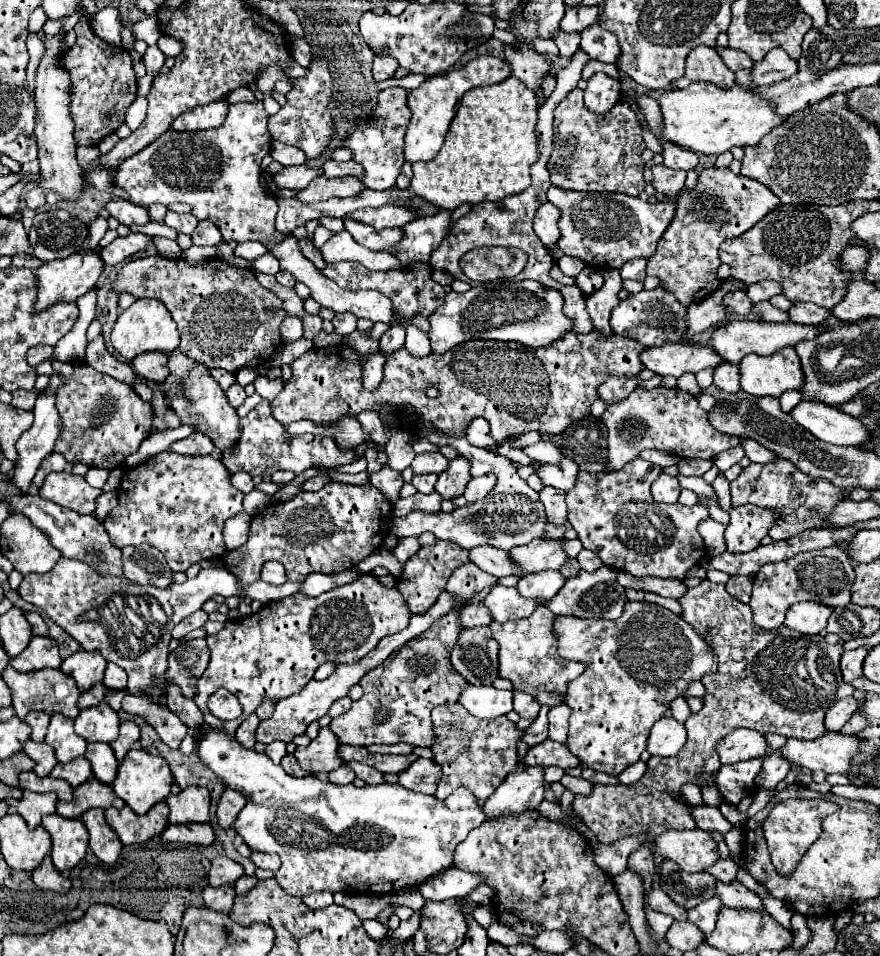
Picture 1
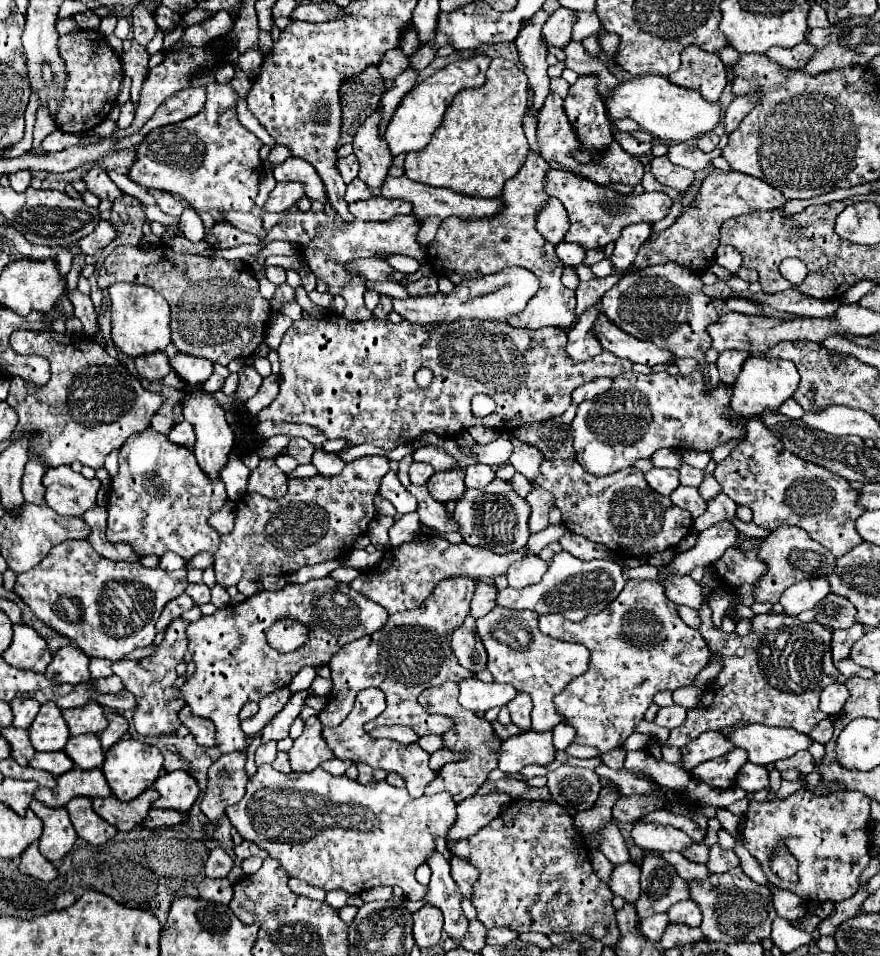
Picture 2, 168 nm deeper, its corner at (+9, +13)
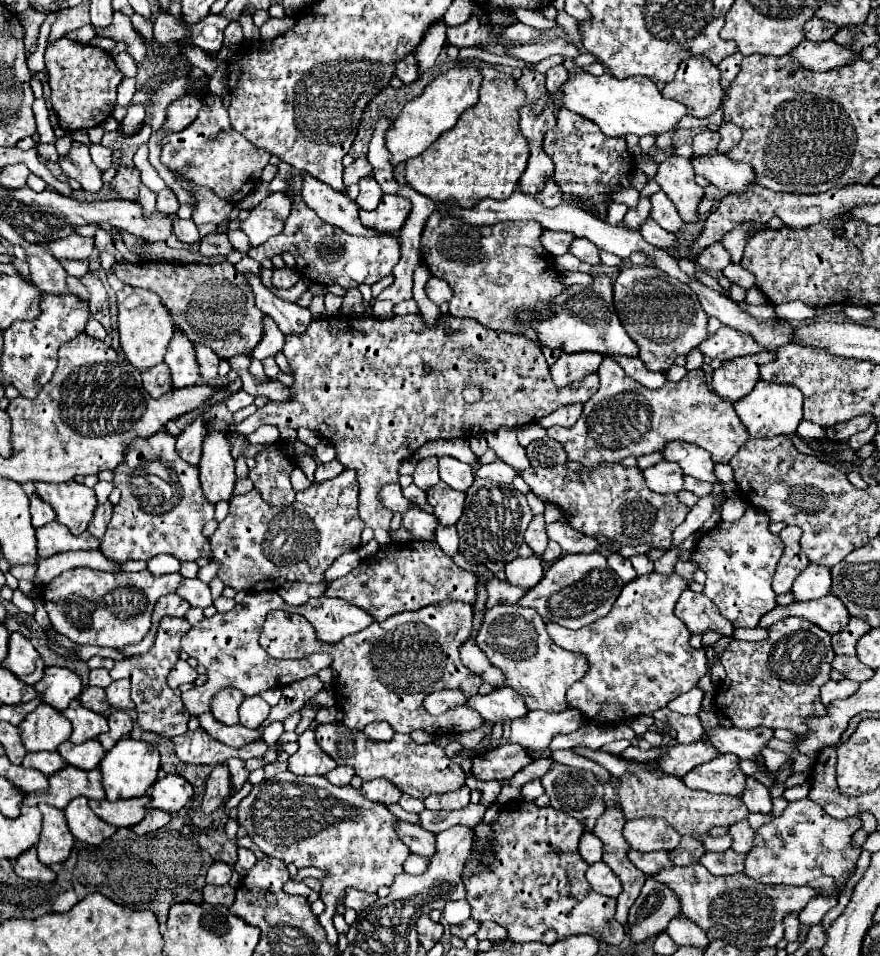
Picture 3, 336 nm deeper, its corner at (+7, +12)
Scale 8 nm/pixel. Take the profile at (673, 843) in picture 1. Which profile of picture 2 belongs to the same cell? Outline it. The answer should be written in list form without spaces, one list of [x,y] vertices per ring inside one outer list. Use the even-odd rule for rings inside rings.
[[[635,821],[631,829],[631,837],[635,845],[641,849],[651,849],[651,851],[683,851],[689,847],[693,841],[687,837],[687,833],[661,825],[661,823],[645,823],[645,821]]]

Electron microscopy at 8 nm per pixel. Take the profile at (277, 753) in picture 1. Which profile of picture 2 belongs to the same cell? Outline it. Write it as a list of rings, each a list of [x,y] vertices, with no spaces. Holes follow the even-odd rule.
[[[265,743],[265,745],[259,745],[259,749],[255,751],[255,765],[265,765],[265,763],[273,763],[275,761],[275,755],[277,755],[277,749],[275,749],[275,743]]]

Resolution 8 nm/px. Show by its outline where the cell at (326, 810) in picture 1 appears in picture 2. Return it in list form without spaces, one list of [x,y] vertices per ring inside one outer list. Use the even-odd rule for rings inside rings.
[[[261,765],[257,775],[249,779],[243,801],[231,805],[231,809],[227,809],[227,817],[245,841],[261,845],[269,857],[283,865],[289,877],[303,879],[325,891],[341,889],[349,895],[357,895],[379,885],[399,885],[407,899],[419,901],[425,896],[427,887],[415,881],[413,873],[435,849],[433,835],[445,835],[455,823],[455,807],[455,801],[445,791],[413,799],[407,789],[391,787],[387,781],[359,785],[345,775],[335,777],[321,767],[311,773],[291,771],[285,775],[275,771],[271,765]]]

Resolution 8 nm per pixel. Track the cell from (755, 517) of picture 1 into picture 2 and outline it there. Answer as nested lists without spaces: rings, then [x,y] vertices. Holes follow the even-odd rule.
[[[729,521],[701,531],[697,543],[691,549],[677,553],[671,563],[659,571],[657,579],[629,579],[607,609],[587,617],[583,623],[571,623],[555,613],[539,617],[543,635],[581,643],[591,651],[589,669],[553,699],[563,721],[577,729],[575,743],[597,747],[601,753],[621,747],[643,719],[655,693],[691,685],[697,673],[709,663],[711,653],[703,635],[681,621],[677,605],[665,595],[663,581],[669,575],[687,575],[697,567],[709,567],[735,543],[735,539],[737,529]]]

